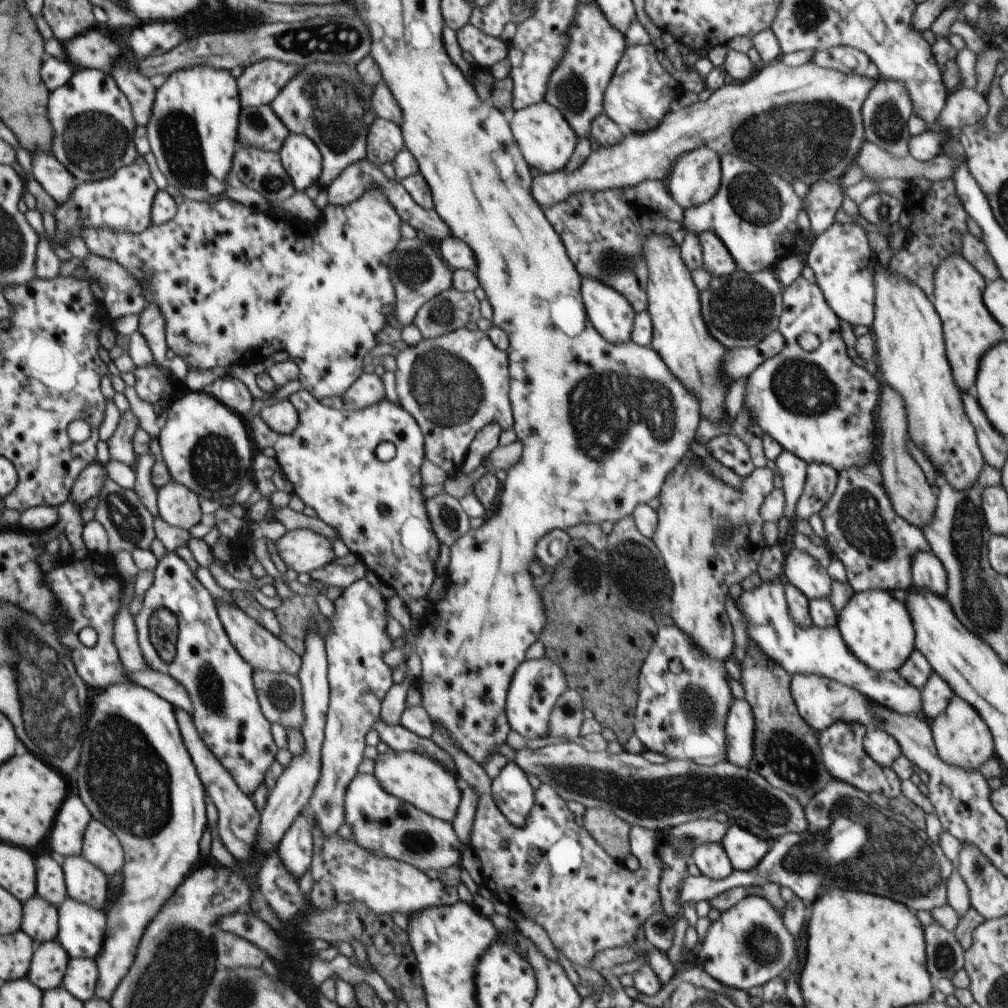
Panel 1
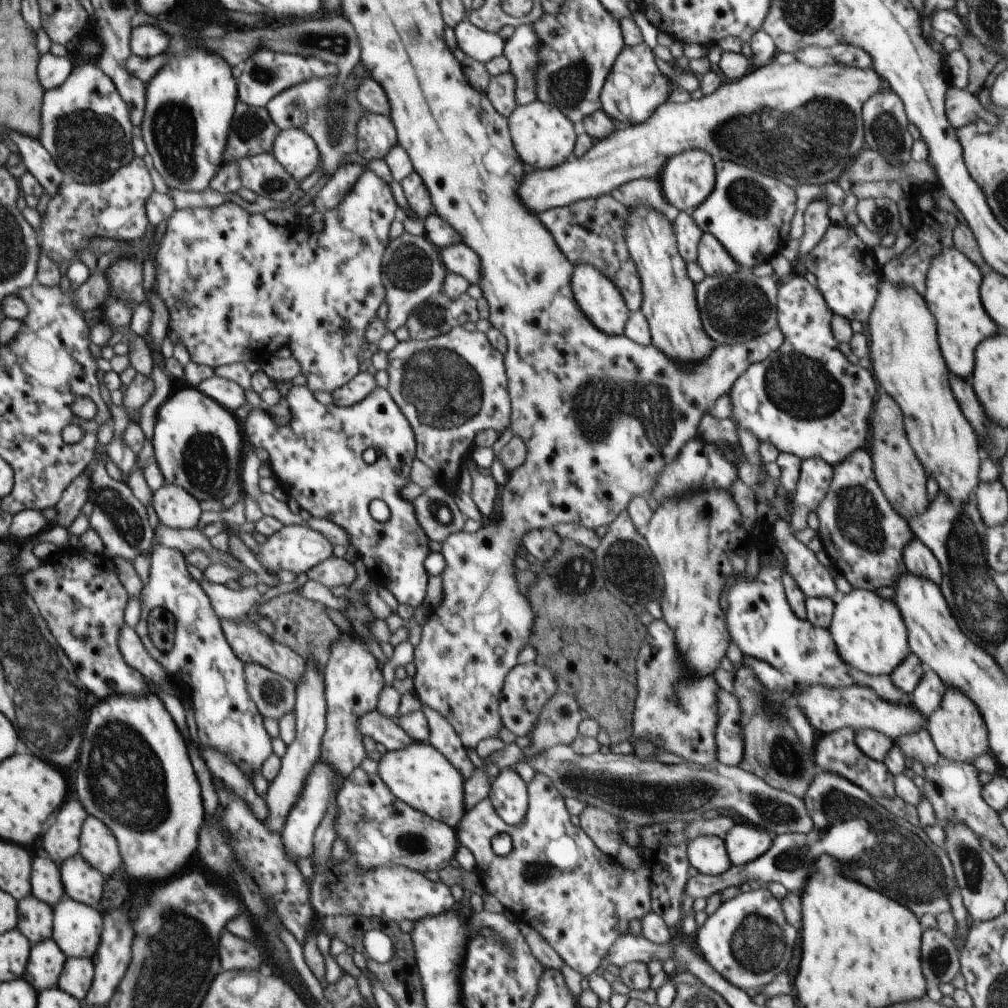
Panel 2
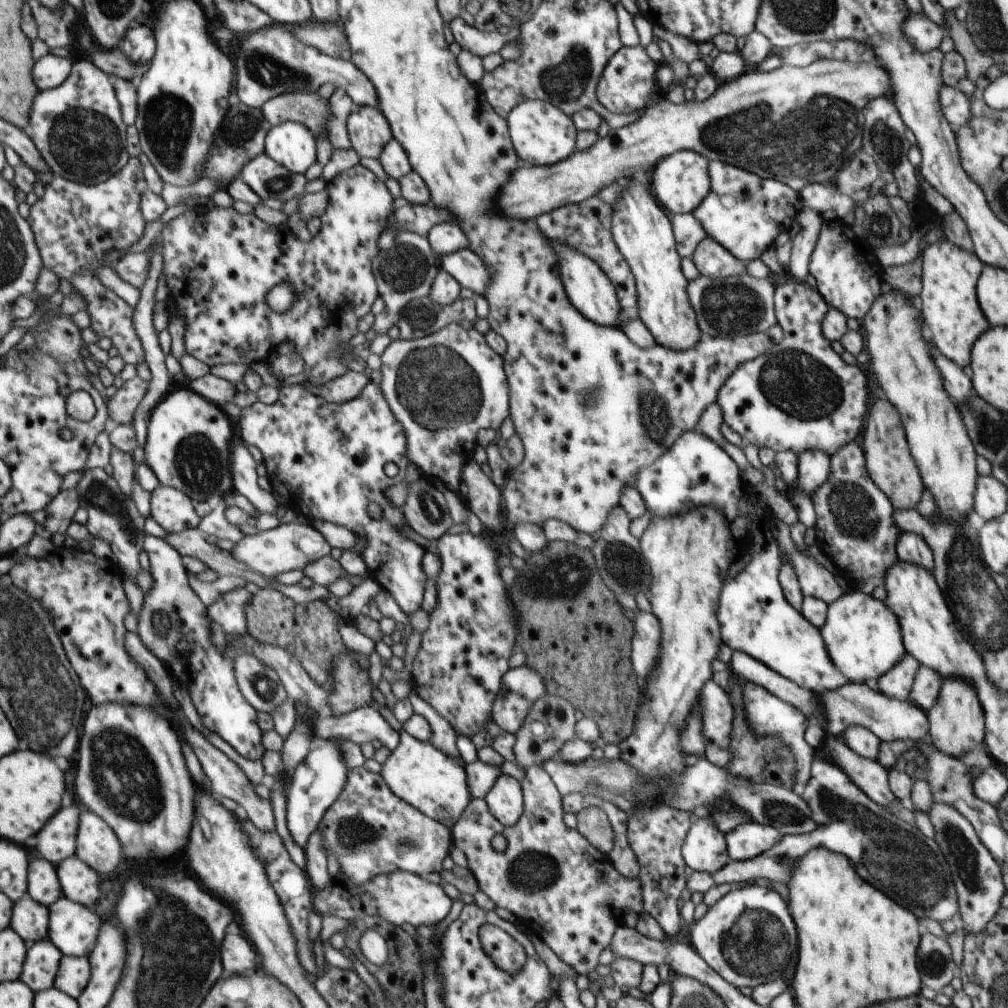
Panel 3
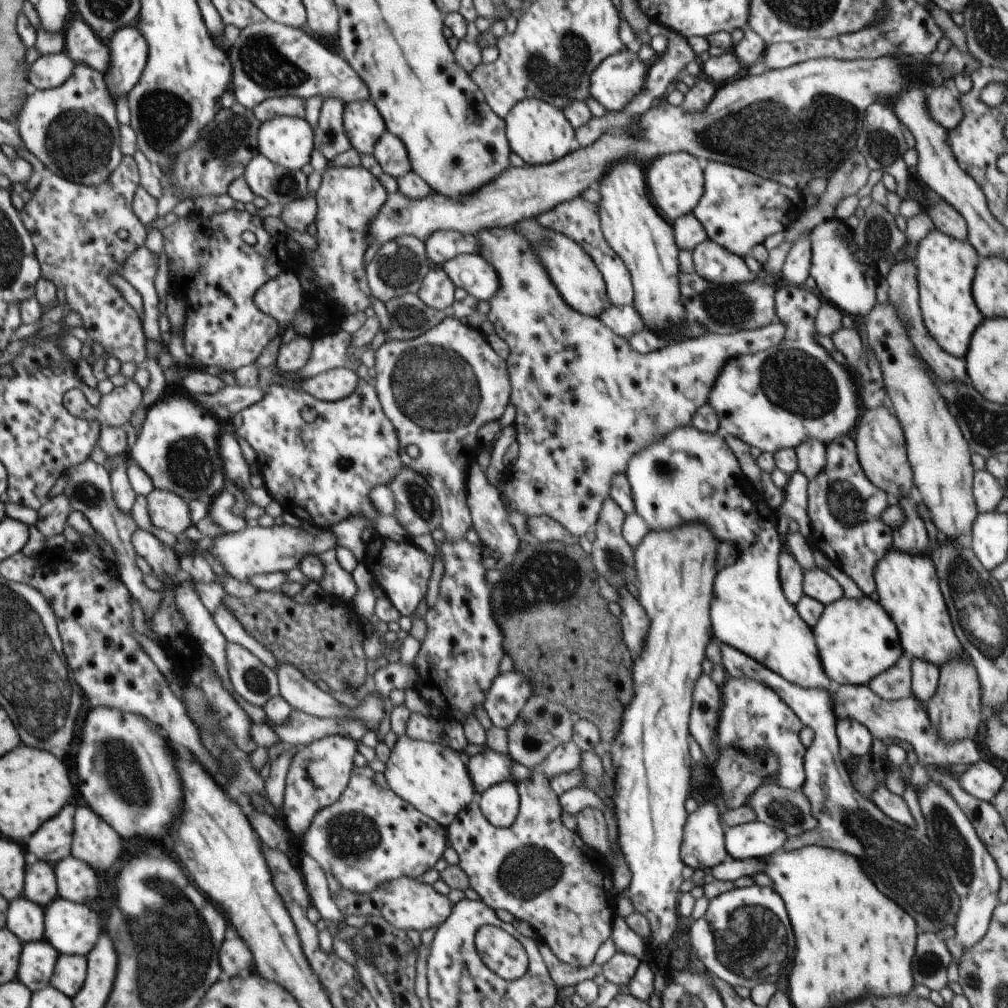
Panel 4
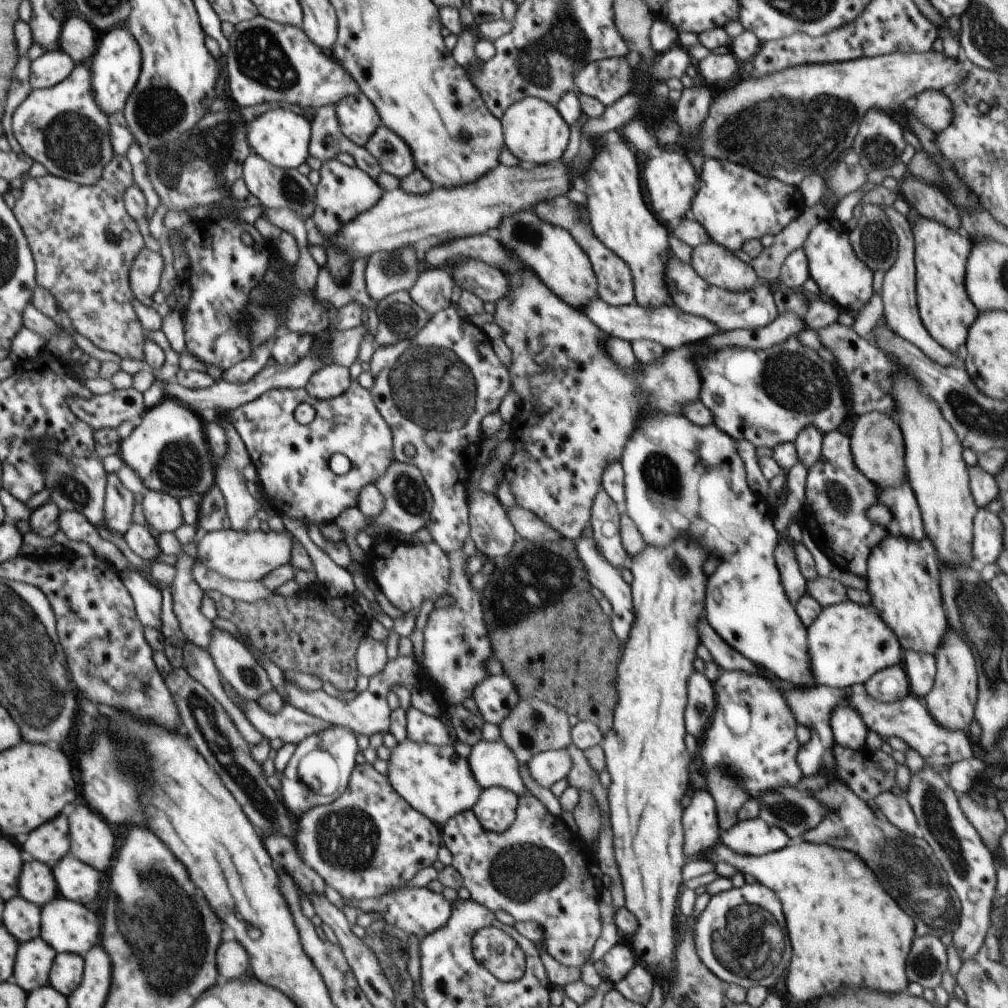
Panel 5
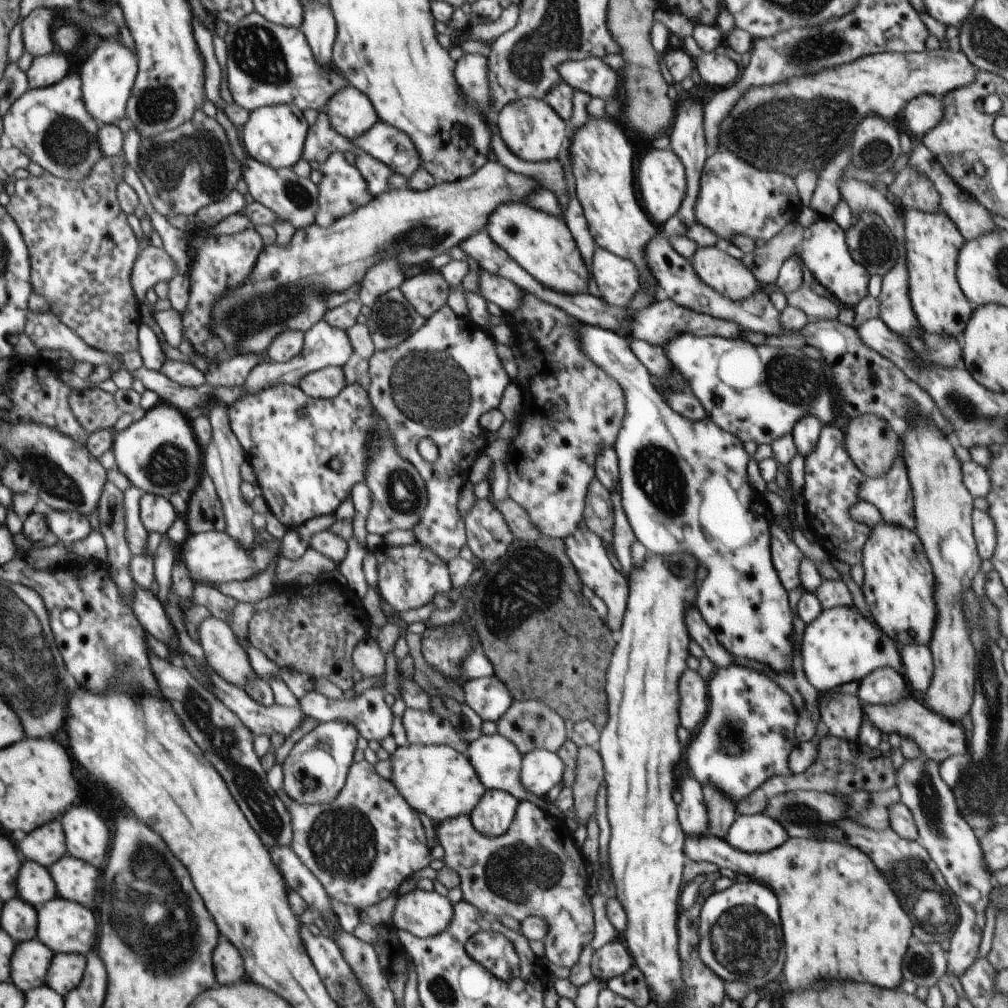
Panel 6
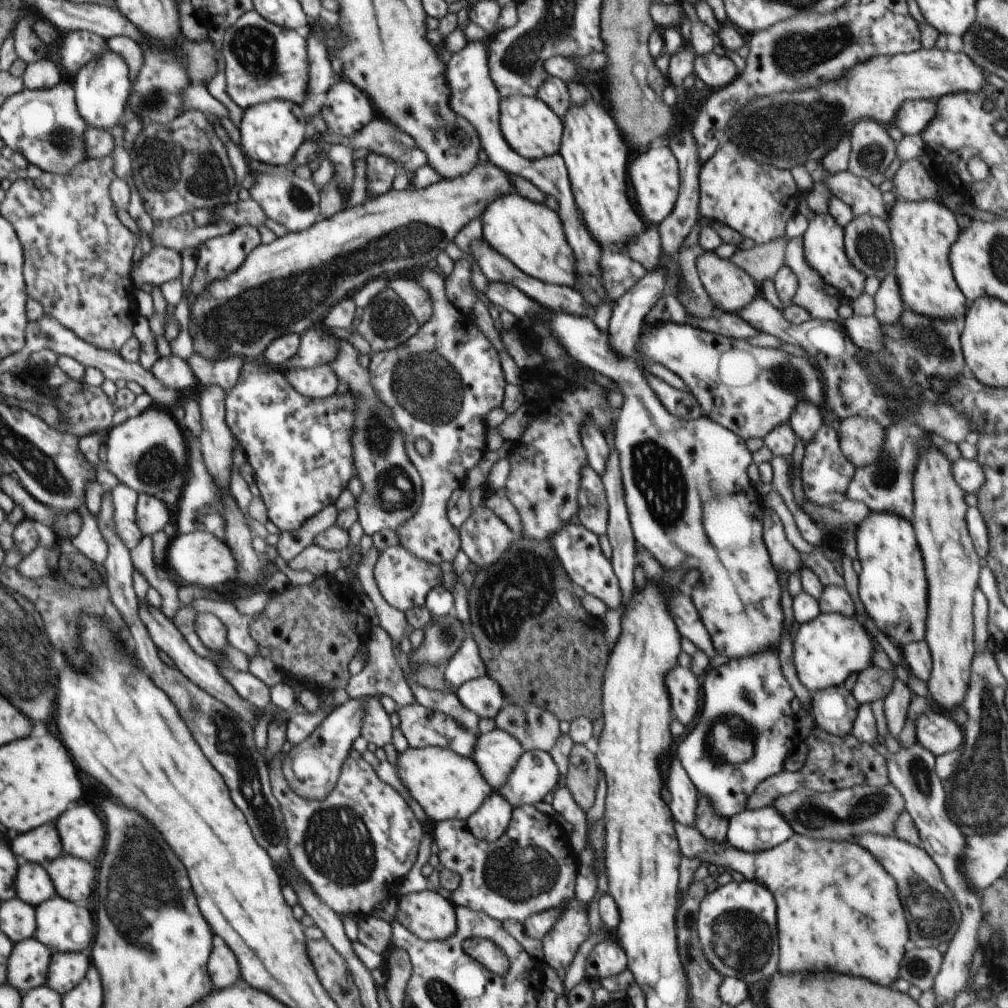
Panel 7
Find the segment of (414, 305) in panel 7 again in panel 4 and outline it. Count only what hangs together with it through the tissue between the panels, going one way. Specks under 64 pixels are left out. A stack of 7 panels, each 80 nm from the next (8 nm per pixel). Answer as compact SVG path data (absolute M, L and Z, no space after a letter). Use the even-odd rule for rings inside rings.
M442 267L433 268L420 285L420 290L416 293L428 306L436 310L444 310L455 304L454 294L457 287L444 272Z

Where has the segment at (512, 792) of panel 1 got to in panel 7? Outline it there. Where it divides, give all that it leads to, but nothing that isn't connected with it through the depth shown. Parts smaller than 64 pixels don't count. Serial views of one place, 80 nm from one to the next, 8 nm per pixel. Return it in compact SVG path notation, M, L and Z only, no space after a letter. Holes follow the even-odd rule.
M493 790L481 807L467 818L467 828L478 840L491 843L506 832L514 808L504 795Z

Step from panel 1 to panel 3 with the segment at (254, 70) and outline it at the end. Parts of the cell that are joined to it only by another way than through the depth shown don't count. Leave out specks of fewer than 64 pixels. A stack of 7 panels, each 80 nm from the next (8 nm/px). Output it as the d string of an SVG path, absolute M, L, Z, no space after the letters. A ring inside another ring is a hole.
M264 28L248 36L238 48L238 98L250 108L260 109L271 98L296 91L318 91L326 83L342 89L353 100L355 108L371 106L379 108L376 88L364 73L352 62L331 57L317 48L304 46L284 28Z

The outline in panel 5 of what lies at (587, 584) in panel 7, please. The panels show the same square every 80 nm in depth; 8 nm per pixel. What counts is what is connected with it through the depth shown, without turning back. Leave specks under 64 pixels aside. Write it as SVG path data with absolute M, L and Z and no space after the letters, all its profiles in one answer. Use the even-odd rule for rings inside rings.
M581 535L574 541L574 548L576 548L578 560L582 560L582 566L586 568L586 576L590 580L592 587L600 590L604 598L610 602L612 607L612 615L610 616L612 630L620 641L625 642L628 640L630 628L634 626L634 606L632 606L631 586L624 581L621 573L606 560L604 554L598 552L598 544L596 544L594 538Z

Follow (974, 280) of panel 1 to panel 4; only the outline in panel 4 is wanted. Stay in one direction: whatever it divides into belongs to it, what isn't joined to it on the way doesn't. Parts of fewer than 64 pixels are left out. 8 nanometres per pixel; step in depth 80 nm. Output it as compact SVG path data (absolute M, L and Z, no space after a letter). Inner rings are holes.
M935 228L918 244L915 263L919 307L925 327L944 352L964 359L973 332L984 322L972 294L979 254L968 240L956 240Z

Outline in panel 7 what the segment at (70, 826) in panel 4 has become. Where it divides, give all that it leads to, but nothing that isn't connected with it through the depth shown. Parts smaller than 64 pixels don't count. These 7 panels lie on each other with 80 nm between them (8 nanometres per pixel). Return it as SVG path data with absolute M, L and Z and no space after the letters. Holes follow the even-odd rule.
M54 822L19 834L11 843L13 844L13 851L24 861L31 863L49 864L64 854L61 835Z

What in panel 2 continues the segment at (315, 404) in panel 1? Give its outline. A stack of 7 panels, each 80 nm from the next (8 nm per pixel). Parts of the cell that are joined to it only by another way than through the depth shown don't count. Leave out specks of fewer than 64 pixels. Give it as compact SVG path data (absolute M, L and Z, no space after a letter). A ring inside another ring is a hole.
M306 385L292 387L286 398L293 416L288 426L279 427L268 413L258 408L253 408L248 418L241 422L248 440L268 452L270 457L267 462L273 477L278 480L278 486L312 517L331 520L346 531L350 544L356 548L370 577L392 592L403 612L410 612L424 604L430 576L424 569L424 560L431 552L429 536L418 522L413 502L400 495L400 490L411 482L411 466L417 458L417 440L410 421L387 389L382 387L376 387L361 403L349 407L321 404ZM370 447L378 447L384 453L382 456L378 454L373 464L366 463L362 457L364 450ZM375 498L384 500L388 505L391 515L386 522L376 521L370 515L368 506Z

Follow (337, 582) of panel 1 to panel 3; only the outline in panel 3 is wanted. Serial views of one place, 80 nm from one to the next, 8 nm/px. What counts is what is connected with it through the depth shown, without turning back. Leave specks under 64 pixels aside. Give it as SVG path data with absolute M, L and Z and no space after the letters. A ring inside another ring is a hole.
M330 554L311 562L303 570L303 573L306 577L311 578L314 583L322 584L326 588L338 579L352 580L354 587L360 584L360 577L351 574L348 569L342 566L341 560L335 560Z

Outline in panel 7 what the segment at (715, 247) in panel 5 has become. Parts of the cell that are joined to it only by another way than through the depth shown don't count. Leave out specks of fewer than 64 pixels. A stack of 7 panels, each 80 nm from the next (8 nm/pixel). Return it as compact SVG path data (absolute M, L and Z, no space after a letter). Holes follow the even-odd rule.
M704 251L697 258L696 264L700 280L711 298L712 304L725 313L737 314L741 308L746 307L760 294L758 284L744 269L736 266L728 258L718 257L714 251Z

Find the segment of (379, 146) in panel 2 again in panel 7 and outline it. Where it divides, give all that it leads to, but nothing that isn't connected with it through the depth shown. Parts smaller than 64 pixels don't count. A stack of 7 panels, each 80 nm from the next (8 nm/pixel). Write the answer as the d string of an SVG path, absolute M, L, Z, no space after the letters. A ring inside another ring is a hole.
M342 76L328 89L320 114L330 132L338 136L352 136L375 118L367 93Z

